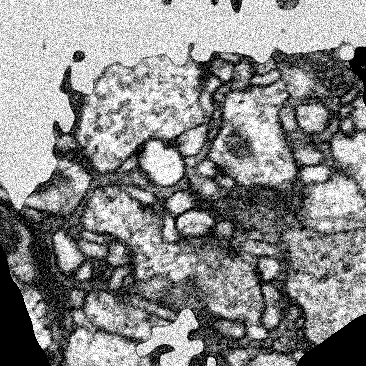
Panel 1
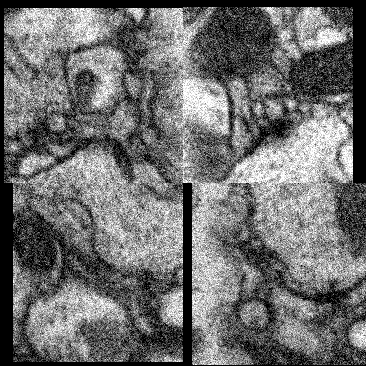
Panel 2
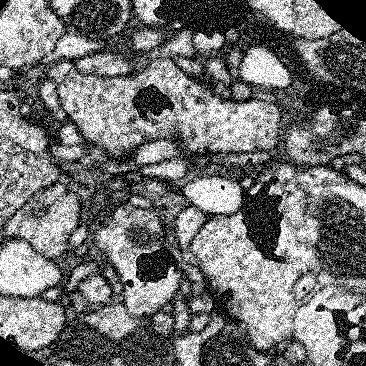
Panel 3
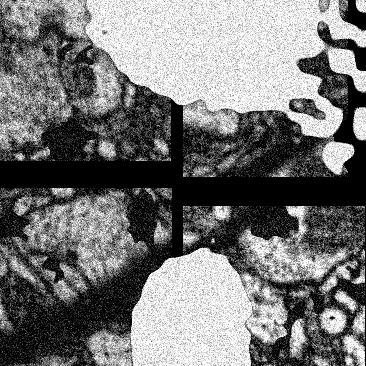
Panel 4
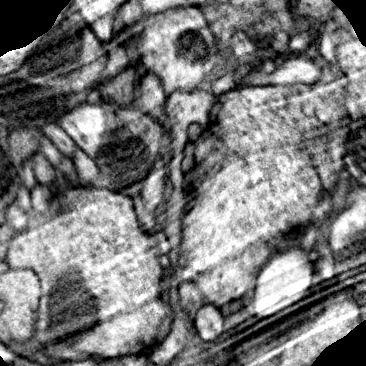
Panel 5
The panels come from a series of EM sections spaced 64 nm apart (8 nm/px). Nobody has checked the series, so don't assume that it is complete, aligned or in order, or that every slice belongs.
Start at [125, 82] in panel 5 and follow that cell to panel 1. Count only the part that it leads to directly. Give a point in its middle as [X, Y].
[312, 117]

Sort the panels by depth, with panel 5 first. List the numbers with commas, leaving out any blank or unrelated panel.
5, 2, 4, 3, 1

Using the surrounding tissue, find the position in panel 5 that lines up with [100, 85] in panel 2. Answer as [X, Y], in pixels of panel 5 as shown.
[180, 57]

